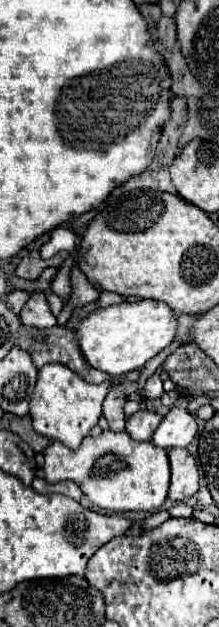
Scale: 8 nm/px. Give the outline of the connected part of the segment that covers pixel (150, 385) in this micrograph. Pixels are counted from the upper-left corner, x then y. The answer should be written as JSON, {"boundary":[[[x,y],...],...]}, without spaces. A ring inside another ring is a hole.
{"boundary":[[[155,373],[155,375],[151,375],[149,379],[147,379],[147,383],[145,383],[145,387],[143,387],[143,397],[147,399],[147,401],[155,401],[155,399],[159,399],[163,395],[163,381],[161,381],[161,377]]]}

